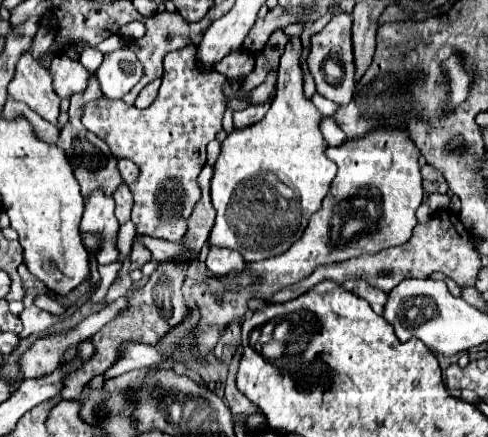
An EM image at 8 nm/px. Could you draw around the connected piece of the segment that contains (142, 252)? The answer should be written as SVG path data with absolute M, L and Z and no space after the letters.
M133 243L133 249L131 249L131 269L143 267L149 259L151 259L151 253L141 243Z

